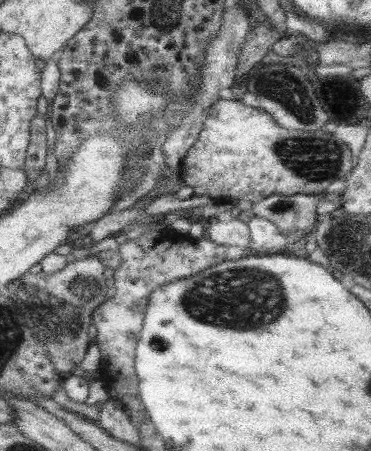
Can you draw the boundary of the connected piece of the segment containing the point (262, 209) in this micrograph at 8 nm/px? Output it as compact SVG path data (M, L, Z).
M300 192L289 196L270 195L262 199L262 201L253 203L251 211L254 212L254 216L276 224L284 236L290 236L290 234L294 234L294 230L300 230L302 234L306 234L306 237L310 237L318 221L321 219L316 213L316 206L318 206L318 202L321 198L324 198L324 193L305 194Z

